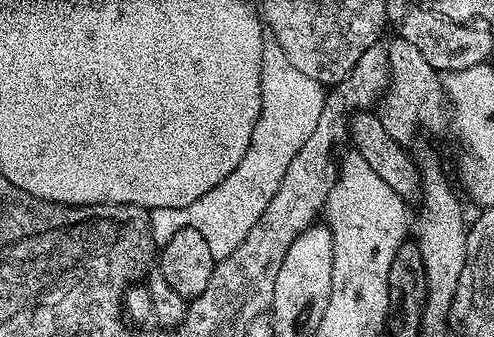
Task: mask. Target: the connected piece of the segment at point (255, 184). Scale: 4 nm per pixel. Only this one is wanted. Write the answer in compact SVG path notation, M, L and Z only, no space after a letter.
M265 30L262 49L262 109L254 125L250 145L242 161L238 161L238 169L234 169L230 177L226 177L214 189L210 189L210 193L198 197L198 201L188 207L151 208L148 220L152 239L158 245L163 245L180 229L189 227L202 233L216 261L234 253L234 249L242 245L262 213L266 212L270 199L282 184L290 161L297 157L298 151L306 144L310 133L313 133L319 114L322 113L325 94L322 84L290 65L290 57L286 57L274 33Z

